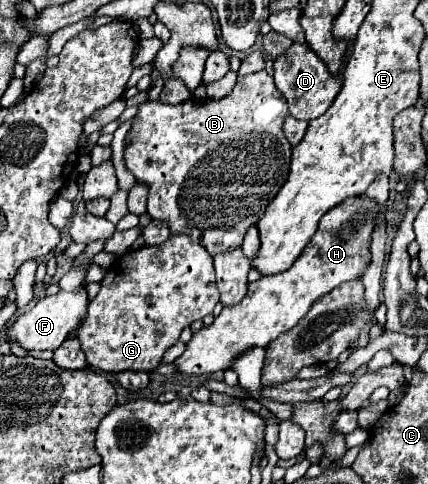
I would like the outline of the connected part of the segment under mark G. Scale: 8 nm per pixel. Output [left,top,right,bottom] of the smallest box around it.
[78,235,218,373]

